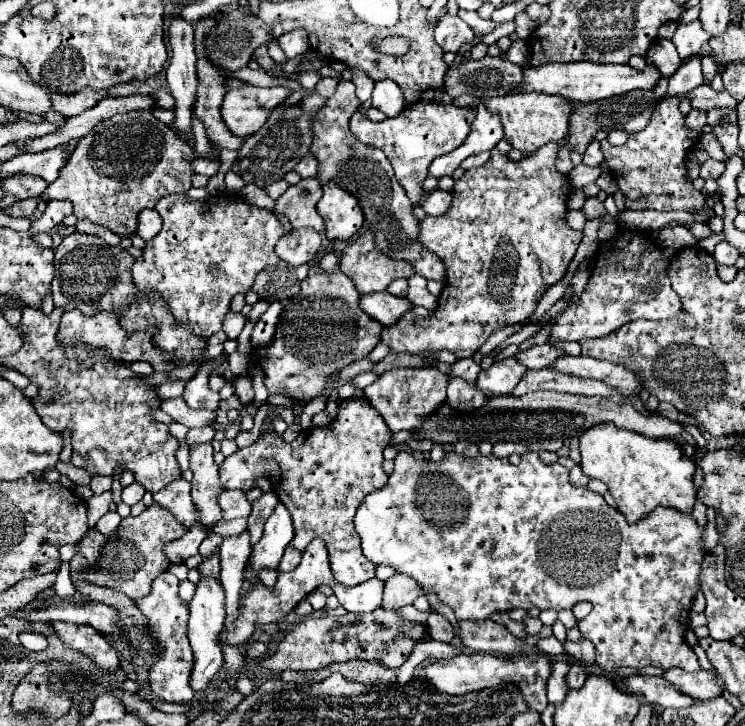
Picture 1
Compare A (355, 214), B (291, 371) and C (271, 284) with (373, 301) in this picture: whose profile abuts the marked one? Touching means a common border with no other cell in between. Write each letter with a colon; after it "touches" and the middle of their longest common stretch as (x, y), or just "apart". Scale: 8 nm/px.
A: apart
B: touches (368, 313)
C: apart

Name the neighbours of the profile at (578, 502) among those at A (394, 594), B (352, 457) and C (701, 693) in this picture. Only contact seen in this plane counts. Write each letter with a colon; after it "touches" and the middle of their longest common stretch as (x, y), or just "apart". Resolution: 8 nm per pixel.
A: touches (414, 580)
B: touches (356, 529)
C: touches (683, 669)

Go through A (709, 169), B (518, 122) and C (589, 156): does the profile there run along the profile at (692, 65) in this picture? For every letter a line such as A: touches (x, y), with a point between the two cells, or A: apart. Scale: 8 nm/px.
A: apart
B: apart
C: apart

